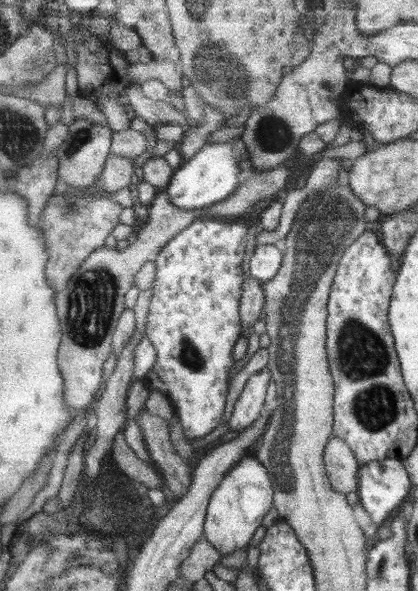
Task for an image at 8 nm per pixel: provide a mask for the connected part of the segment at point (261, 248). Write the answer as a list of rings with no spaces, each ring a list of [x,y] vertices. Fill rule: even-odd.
[[[255,245],[247,262],[247,274],[264,283],[277,274],[281,261],[281,252],[274,245]]]

